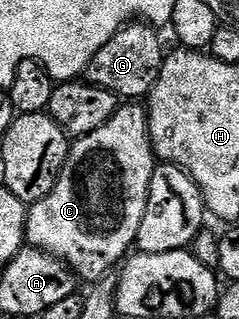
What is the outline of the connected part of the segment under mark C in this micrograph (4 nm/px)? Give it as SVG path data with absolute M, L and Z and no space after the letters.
M140 105L117 106L114 117L110 117L102 129L94 129L94 133L83 135L69 146L64 168L60 171L54 189L50 189L42 201L27 208L28 220L24 226L27 246L36 247L62 260L77 280L101 279L133 250L138 225L142 225L142 217L146 213L150 177L157 165L158 160L152 153L152 142L148 136L145 108Z

